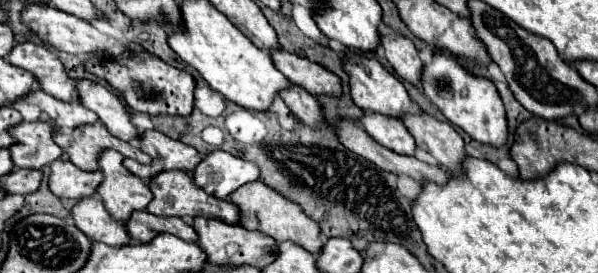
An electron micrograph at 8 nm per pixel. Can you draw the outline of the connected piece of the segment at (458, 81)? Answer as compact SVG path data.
M436 54L432 64L422 72L424 94L440 108L440 112L456 126L460 126L472 140L500 148L508 142L508 120L504 104L496 86L486 78L476 78L466 72L452 56Z

